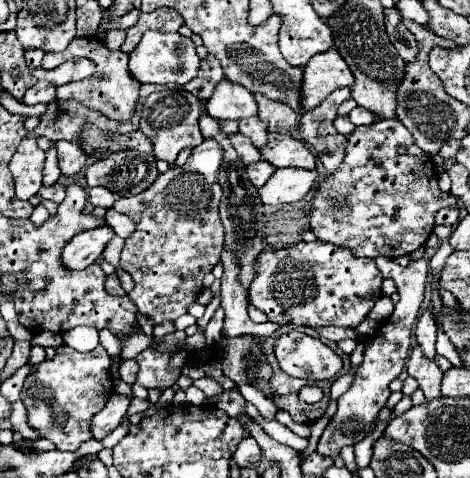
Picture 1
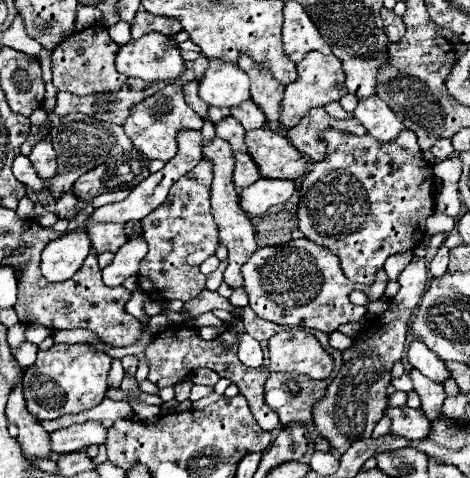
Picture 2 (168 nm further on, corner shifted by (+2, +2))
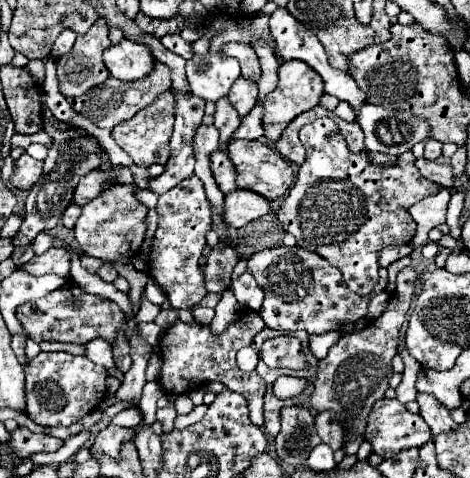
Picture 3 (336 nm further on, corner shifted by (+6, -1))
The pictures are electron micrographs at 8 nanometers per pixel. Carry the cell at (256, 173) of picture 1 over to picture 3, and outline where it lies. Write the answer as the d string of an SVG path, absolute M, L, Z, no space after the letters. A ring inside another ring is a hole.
M219 149L213 151L213 175L215 175L215 181L223 193L237 189L237 183L235 183L237 171L235 171L227 151L219 151Z

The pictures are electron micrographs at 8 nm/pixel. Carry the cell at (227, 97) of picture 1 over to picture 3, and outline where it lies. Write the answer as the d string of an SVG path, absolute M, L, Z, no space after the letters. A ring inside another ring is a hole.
M193 55L187 61L191 93L205 101L219 101L225 97L237 77L241 77L241 67L237 59L227 55Z

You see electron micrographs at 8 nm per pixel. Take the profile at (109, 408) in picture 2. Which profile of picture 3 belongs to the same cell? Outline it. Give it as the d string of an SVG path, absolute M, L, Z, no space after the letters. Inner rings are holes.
M123 409L121 413L117 413L113 417L113 425L119 425L119 427L137 427L141 421L141 413L135 411L135 409Z

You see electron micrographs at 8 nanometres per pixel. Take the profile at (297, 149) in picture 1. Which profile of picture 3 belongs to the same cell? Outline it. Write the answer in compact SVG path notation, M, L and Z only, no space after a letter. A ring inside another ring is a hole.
M233 139L227 147L229 151L229 157L233 159L233 165L237 167L237 185L241 189L249 189L249 191L257 191L259 195L265 195L267 199L277 199L279 195L283 195L295 175L293 175L293 165L283 159L275 149L271 149L267 143L255 139L255 141L249 141L249 139Z

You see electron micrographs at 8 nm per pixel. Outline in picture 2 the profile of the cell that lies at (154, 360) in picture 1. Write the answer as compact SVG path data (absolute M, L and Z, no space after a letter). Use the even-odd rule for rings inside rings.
M183 324L171 326L165 332L161 332L151 342L151 346L147 348L149 380L153 384L157 384L159 388L165 388L165 386L175 386L177 382L185 380L187 374L191 374L197 368L211 368L221 378L229 378L235 386L239 386L239 392L247 398L247 402L251 406L251 412L253 412L257 424L263 430L271 432L275 428L281 428L281 422L277 420L275 412L263 400L263 386L265 386L267 376L269 376L269 370L267 368L247 368L247 366L243 366L237 358L237 344L239 344L239 332L237 330L227 330L219 338L215 338L211 342L205 342L195 328L189 328L189 326L183 326Z

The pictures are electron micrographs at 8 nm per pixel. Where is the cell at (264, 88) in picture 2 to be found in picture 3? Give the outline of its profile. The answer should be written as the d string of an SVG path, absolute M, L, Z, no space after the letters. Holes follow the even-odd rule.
M227 43L223 47L223 53L239 59L241 73L243 73L245 79L249 79L253 83L259 81L259 77L261 77L261 65L259 65L259 59L257 59L255 51L249 45L245 45L245 43Z

